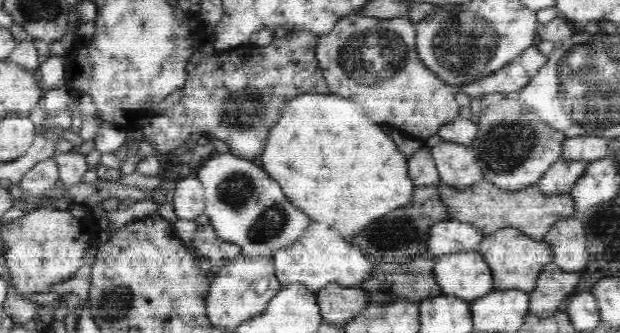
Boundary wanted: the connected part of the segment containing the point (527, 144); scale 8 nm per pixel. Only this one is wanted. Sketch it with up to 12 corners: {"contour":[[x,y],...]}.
{"contour":[[516,96],[486,105],[472,141],[483,178],[536,185],[566,134],[516,117]]}

